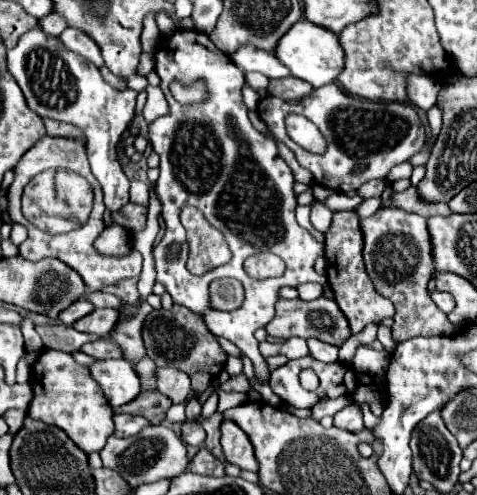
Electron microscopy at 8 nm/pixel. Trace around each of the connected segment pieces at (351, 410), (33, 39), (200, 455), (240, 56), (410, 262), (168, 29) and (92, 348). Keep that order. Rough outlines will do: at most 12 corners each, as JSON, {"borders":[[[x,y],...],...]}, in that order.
{"borders":[[[356,405],[334,415],[334,427],[362,431],[362,411]],[[40,25],[8,51],[32,111],[88,139],[92,173],[116,213],[130,181],[116,143],[138,93]],[[206,447],[194,455],[190,471],[198,475],[226,475],[224,463]],[[240,47],[232,55],[242,71],[266,77],[288,77],[274,53]],[[398,207],[362,221],[374,289],[394,339],[450,335],[428,281],[426,217]],[[156,15],[162,35],[176,31],[176,25],[168,15]],[[112,339],[82,345],[96,359],[122,359],[122,349]]]}

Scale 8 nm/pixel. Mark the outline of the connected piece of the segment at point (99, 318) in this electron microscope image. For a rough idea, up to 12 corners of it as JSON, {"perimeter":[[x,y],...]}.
{"perimeter":[[94,309],[78,319],[76,331],[106,337],[112,331],[118,311]]}

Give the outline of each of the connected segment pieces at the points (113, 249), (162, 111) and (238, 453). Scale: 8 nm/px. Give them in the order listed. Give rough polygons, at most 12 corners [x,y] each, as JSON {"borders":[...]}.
{"borders":[[[112,223],[98,237],[102,255],[126,255],[132,243],[124,227]],[[148,85],[146,121],[170,113],[160,87]],[[230,419],[222,421],[224,459],[258,471],[248,435]]]}

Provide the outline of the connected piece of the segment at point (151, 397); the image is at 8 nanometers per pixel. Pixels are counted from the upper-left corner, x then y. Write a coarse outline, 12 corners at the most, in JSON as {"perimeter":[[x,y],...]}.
{"perimeter":[[142,391],[116,413],[144,415],[162,423],[170,399],[160,391]]}

